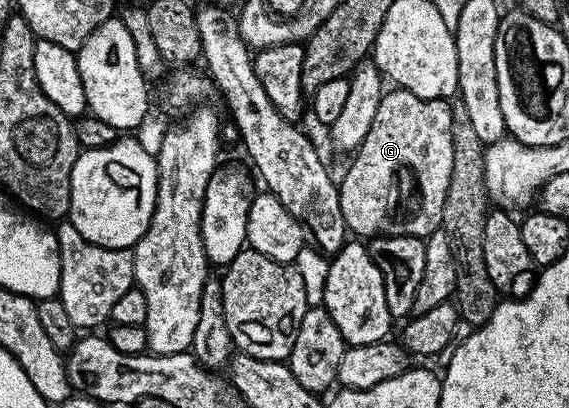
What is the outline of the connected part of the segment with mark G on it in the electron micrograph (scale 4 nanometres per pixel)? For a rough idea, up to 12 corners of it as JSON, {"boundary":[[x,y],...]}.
{"boundary":[[384,94],[338,180],[355,237],[426,237],[453,173],[451,103]]}

